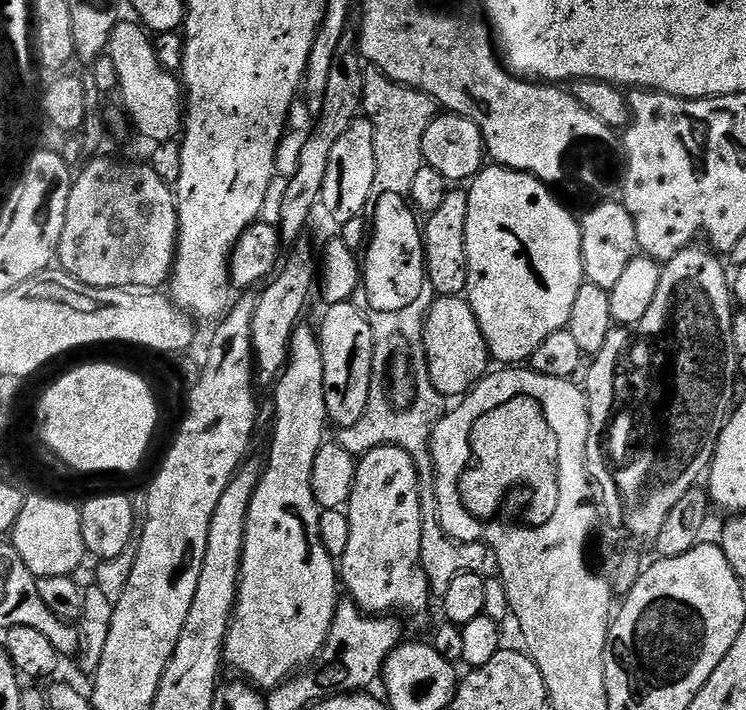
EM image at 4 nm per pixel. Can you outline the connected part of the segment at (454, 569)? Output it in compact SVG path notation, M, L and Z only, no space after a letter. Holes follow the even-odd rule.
M435 390L420 392L413 402L412 408L399 408L392 400L384 400L376 408L377 401L366 402L364 417L359 426L339 433L338 443L353 456L359 458L374 450L376 445L392 445L400 447L413 460L417 470L418 498L420 499L422 518L422 550L420 551L419 571L428 580L428 590L433 597L441 598L450 587L450 582L459 575L483 573L484 563L489 563L490 549L484 544L458 544L448 537L440 524L440 507L436 501L436 467L432 461L432 431L436 423L444 417L446 411L445 397ZM377 412L380 416L375 416Z

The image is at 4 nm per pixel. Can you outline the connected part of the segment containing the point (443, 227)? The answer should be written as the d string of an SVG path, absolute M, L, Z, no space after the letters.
M449 190L442 198L438 210L427 213L422 224L424 238L424 270L427 287L437 297L463 297L468 290L468 259L466 258L466 210L468 209L467 191Z

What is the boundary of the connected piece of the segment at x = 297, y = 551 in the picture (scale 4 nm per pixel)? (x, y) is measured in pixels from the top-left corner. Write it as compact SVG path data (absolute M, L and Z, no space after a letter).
M307 323L297 324L292 331L292 340L288 346L288 361L283 372L275 381L276 387L276 421L272 424L272 445L268 448L268 465L263 465L260 481L254 490L254 496L246 514L246 526L244 527L244 549L240 562L240 585L236 591L236 609L232 611L232 621L228 624L228 633L224 639L223 663L228 664L237 672L237 677L243 678L248 684L257 690L271 690L280 687L285 680L297 675L301 670L309 667L315 661L316 655L322 650L322 646L328 637L328 630L332 625L333 614L336 612L338 597L338 564L326 554L326 548L322 546L320 538L320 513L322 511L316 503L312 490L312 474L314 472L314 458L318 458L318 450L326 442L324 427L329 427L330 421L326 414L326 394L324 393L324 371L322 370L322 350L320 349L320 337L317 331L307 328Z

